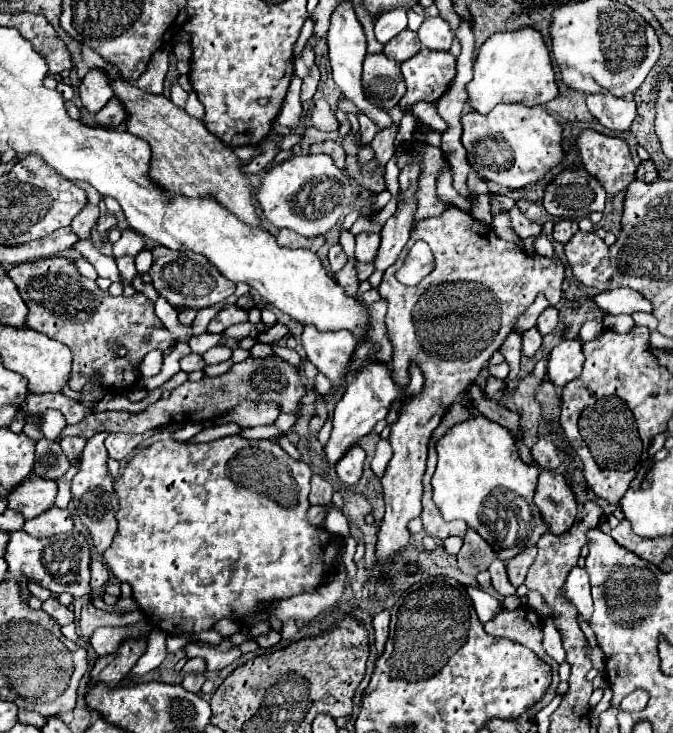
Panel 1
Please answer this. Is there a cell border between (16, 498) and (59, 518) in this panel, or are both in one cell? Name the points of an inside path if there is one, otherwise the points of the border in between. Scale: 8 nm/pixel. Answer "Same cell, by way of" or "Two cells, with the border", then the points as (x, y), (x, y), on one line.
Two cells, with the border (26, 520), (33, 519), (33, 517), (41, 515), (41, 513), (44, 513), (45, 511), (47, 511), (47, 509), (53, 508), (54, 506)

